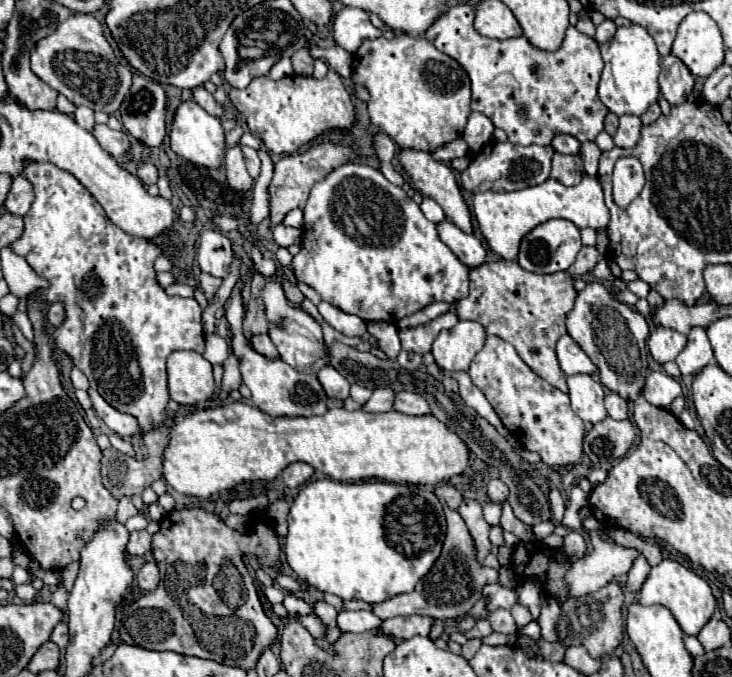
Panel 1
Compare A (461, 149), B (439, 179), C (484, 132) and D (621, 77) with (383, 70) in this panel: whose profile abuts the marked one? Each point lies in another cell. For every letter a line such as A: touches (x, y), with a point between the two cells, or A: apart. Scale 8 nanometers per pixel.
A: touches (446, 143)
B: touches (417, 149)
C: touches (465, 124)
D: apart

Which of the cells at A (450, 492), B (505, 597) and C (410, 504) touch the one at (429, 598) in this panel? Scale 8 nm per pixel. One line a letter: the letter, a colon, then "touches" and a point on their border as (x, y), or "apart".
A: touches (450, 507)
B: touches (481, 590)
C: touches (429, 568)

